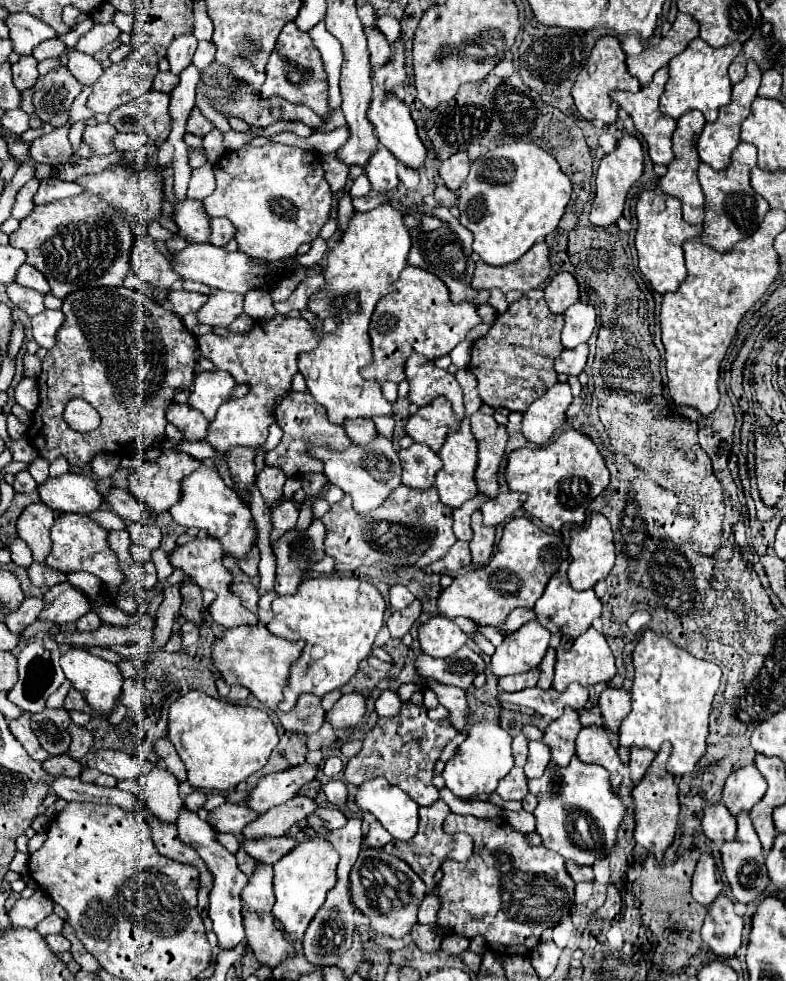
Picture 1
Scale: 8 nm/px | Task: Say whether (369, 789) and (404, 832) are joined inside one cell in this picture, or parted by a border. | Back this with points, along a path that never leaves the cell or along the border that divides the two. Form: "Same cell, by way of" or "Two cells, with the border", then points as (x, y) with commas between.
Same cell, by way of (390, 809)

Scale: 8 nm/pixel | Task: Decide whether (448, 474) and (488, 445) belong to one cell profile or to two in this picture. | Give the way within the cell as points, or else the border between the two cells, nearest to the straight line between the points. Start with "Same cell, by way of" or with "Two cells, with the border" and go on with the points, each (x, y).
Two cells, with the border (471, 427), (471, 433), (475, 436), (478, 445), (478, 465), (474, 476), (478, 494)

